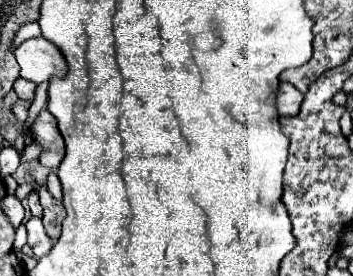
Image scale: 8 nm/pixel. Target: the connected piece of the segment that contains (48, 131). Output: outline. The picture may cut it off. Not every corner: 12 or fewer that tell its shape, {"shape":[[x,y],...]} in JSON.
{"shape":[[41,110],[31,126],[43,146],[39,162],[57,170],[65,142],[55,118]]}

